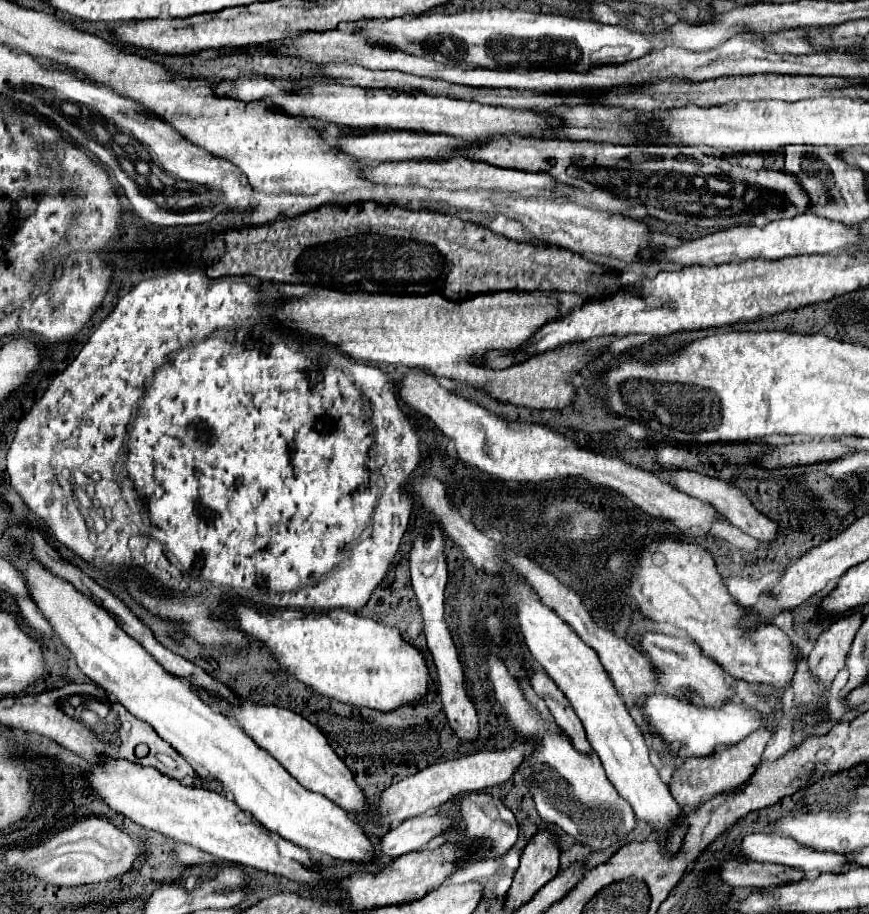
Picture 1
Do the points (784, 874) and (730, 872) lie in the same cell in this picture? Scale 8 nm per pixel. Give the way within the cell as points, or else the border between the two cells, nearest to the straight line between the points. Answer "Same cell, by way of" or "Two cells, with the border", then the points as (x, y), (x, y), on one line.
Same cell, by way of (780, 880)

